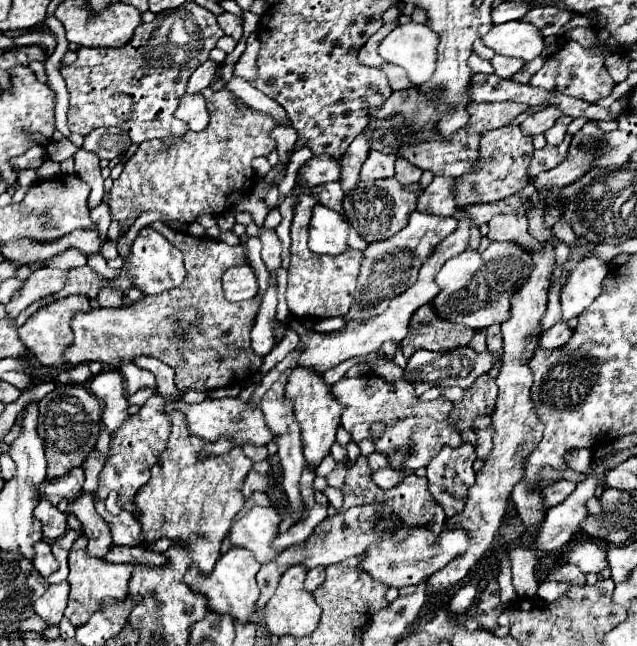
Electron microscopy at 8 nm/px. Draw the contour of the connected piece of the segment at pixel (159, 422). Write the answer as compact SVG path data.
M152 395L152 399L148 399L142 409L130 417L130 421L126 421L112 437L112 455L108 457L102 473L100 473L100 483L98 483L98 491L94 493L96 499L106 499L110 491L118 491L118 503L122 505L122 509L132 513L132 495L136 495L136 491L148 483L150 479L150 469L152 465L158 461L158 455L164 451L166 447L166 437L170 433L170 419L168 413L164 411L164 399L160 395Z

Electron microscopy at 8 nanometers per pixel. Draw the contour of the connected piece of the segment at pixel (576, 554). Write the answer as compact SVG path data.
M582 541L566 551L564 561L580 567L582 573L598 573L606 567L606 553L594 541Z

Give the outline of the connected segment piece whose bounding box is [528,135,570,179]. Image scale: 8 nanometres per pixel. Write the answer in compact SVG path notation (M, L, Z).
M566 135L566 139L560 145L546 145L538 151L534 151L532 161L528 165L528 177L534 179L538 173L548 171L552 167L556 167L558 163L562 163L568 155L568 145L570 145L570 135Z

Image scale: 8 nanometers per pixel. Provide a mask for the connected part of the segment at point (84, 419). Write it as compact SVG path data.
M58 385L38 403L38 407L40 417L36 431L44 439L48 479L56 479L74 467L80 467L92 453L102 427L102 405L98 397L84 385Z

